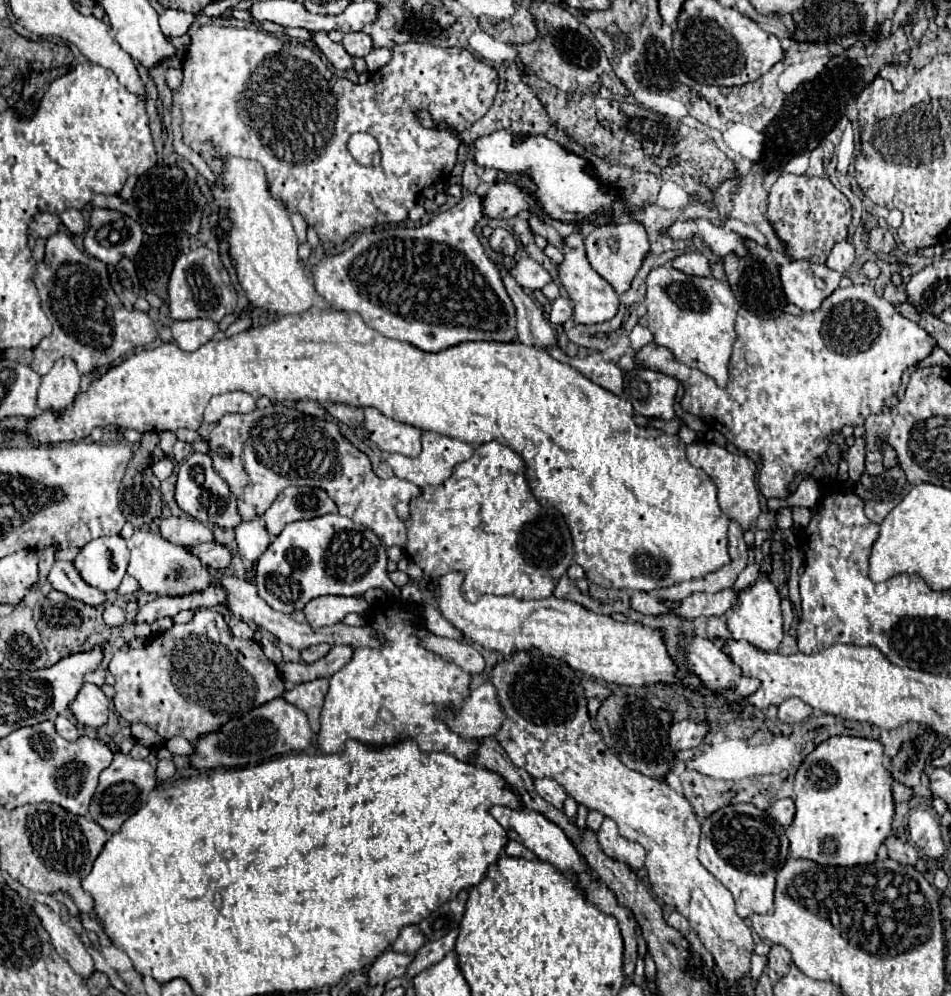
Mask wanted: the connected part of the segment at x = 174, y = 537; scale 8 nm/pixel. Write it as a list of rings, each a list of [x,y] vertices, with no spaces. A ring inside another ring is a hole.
[[[167,517],[159,525],[161,535],[177,545],[201,545],[201,543],[213,543],[213,531],[203,525],[197,519],[185,519],[185,517]]]

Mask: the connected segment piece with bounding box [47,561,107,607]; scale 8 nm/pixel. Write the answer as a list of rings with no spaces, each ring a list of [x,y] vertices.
[[[55,561],[51,571],[49,571],[49,583],[53,585],[53,589],[63,591],[65,595],[69,595],[71,599],[79,599],[87,605],[103,605],[107,601],[105,593],[99,589],[89,587],[77,573],[77,569],[73,567],[71,561]]]

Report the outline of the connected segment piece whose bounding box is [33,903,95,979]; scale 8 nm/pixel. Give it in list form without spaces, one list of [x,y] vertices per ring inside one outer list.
[[[35,903],[33,911],[41,919],[45,931],[49,933],[55,951],[73,967],[73,971],[77,975],[81,975],[83,979],[89,977],[95,971],[95,967],[93,967],[93,959],[87,953],[85,945],[81,943],[79,935],[67,923],[63,923],[61,917],[57,913],[53,913],[47,905]]]

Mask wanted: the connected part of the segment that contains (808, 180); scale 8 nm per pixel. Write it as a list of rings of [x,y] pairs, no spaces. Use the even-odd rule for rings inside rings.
[[[783,173],[771,187],[767,199],[767,219],[773,225],[777,239],[783,243],[785,255],[789,259],[825,263],[833,245],[847,239],[851,203],[829,179]]]

